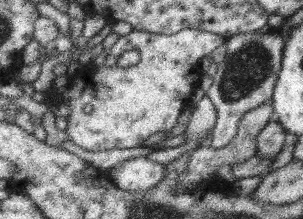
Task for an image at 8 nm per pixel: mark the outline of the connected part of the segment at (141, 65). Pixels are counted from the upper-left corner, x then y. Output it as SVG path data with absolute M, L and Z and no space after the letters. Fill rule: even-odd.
M185 29L171 35L134 30L130 34L120 36L108 51L106 60L100 68L84 62L82 70L70 78L65 90L57 90L53 86L49 91L55 104L63 103L63 106L70 108L66 129L69 138L84 149L102 151L133 148L157 132L171 131L177 124L179 115L190 103L193 89L199 86L199 79L203 75L200 67L201 58L210 55L223 43L224 38L220 34L195 29ZM126 50L138 50L140 60L135 65L123 68L117 64L117 60ZM85 104L91 104L91 112L85 112Z

